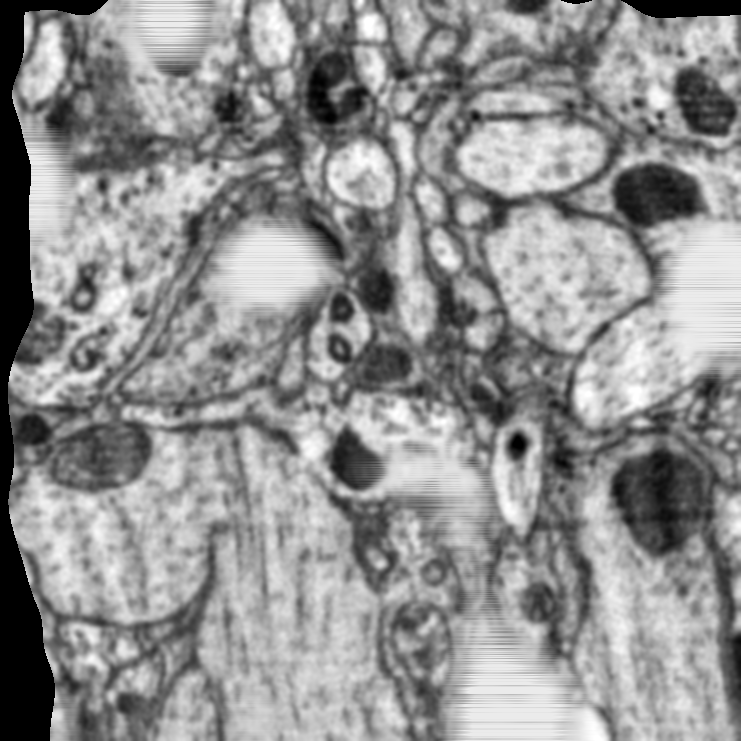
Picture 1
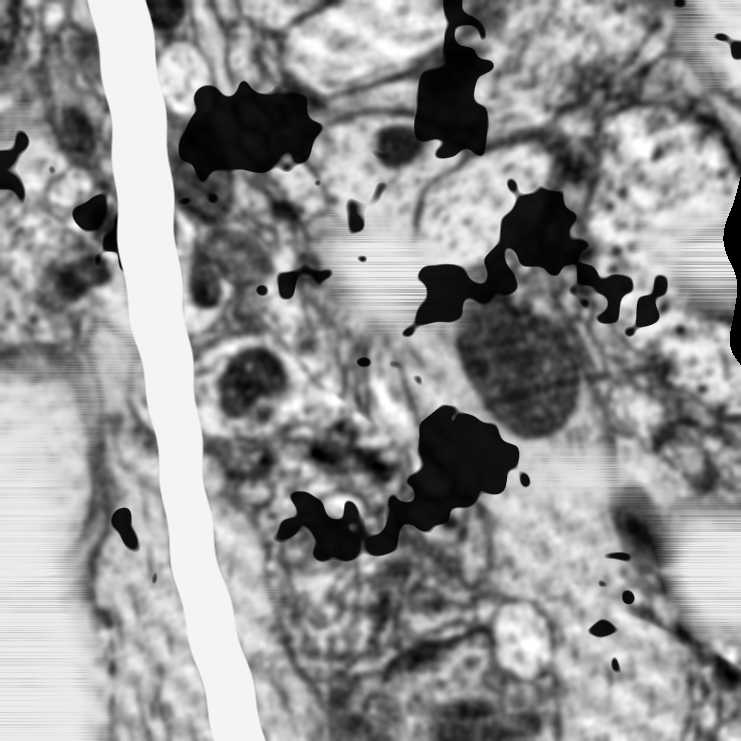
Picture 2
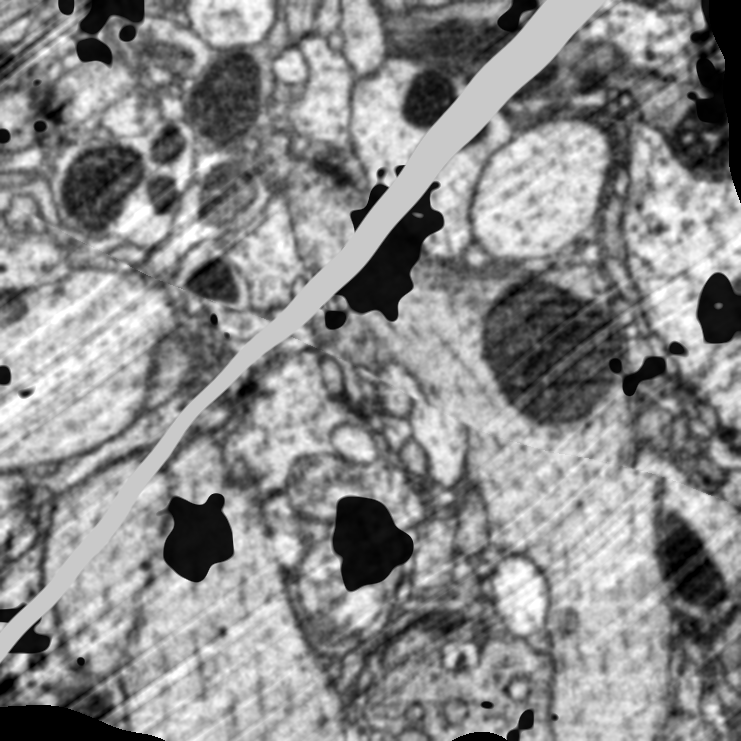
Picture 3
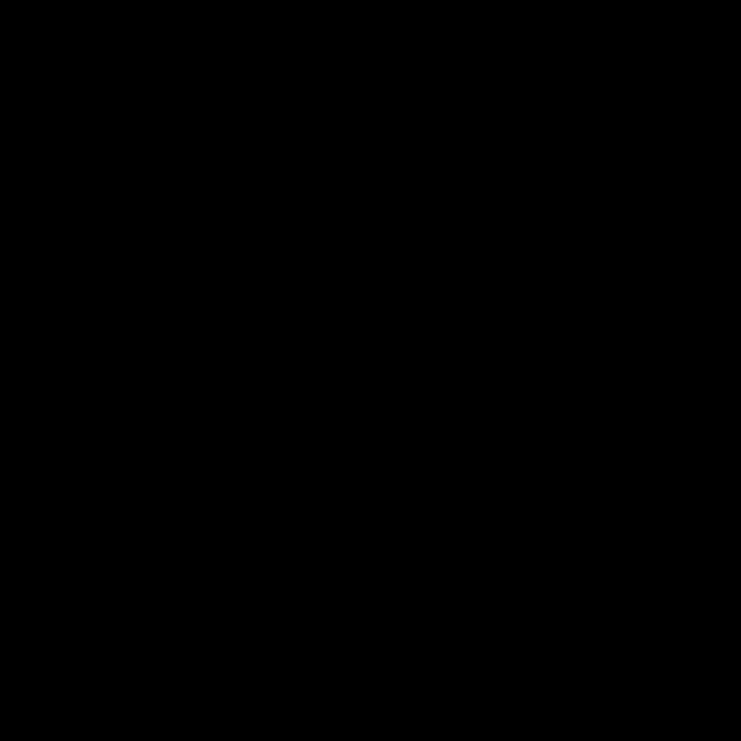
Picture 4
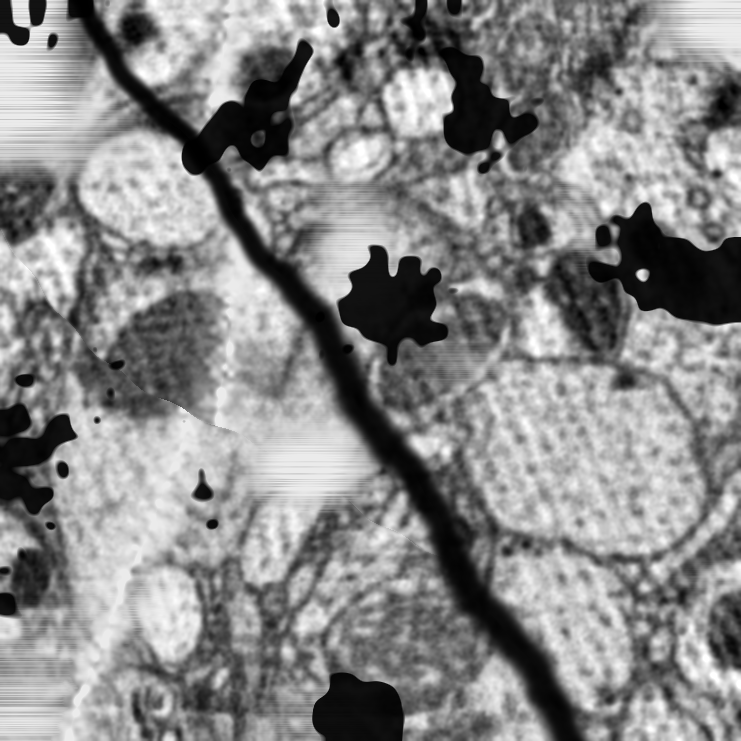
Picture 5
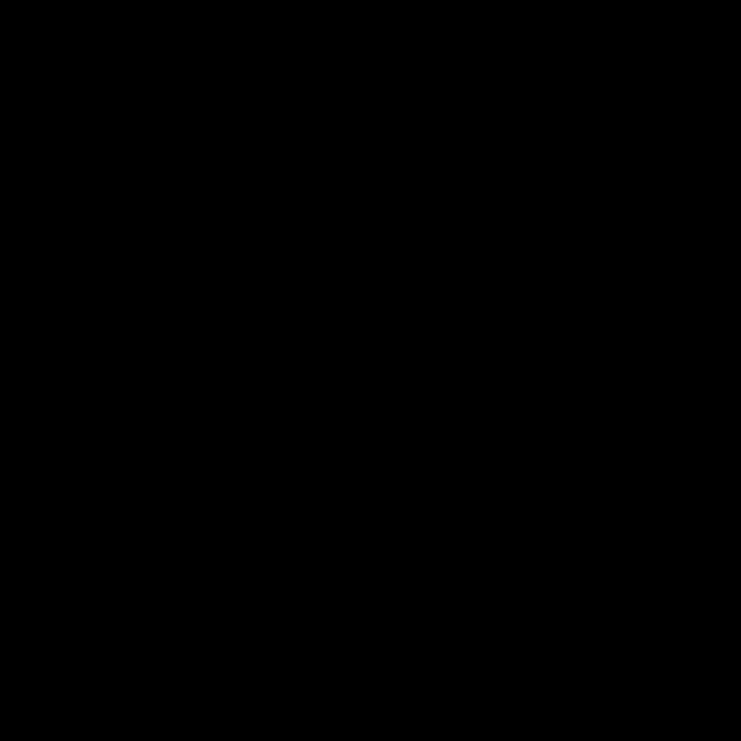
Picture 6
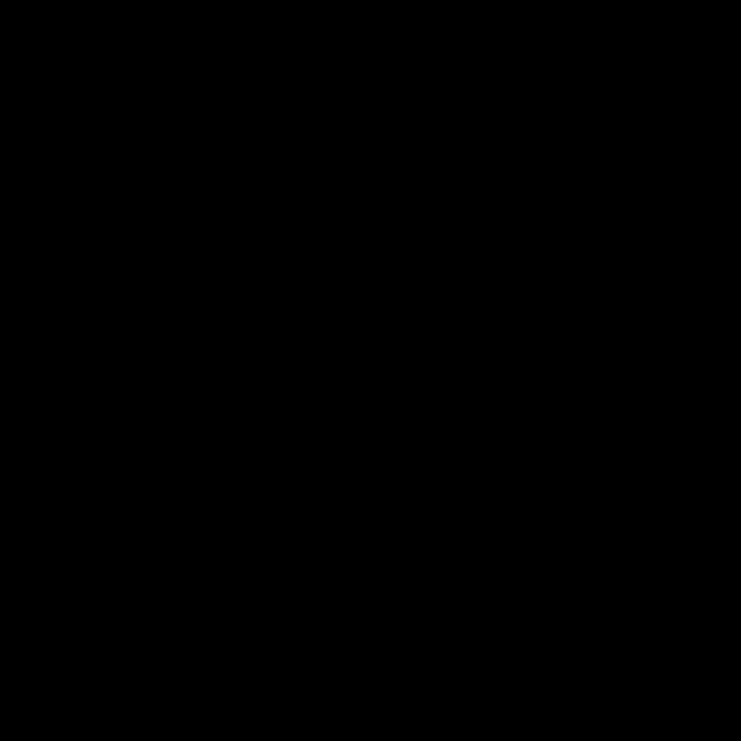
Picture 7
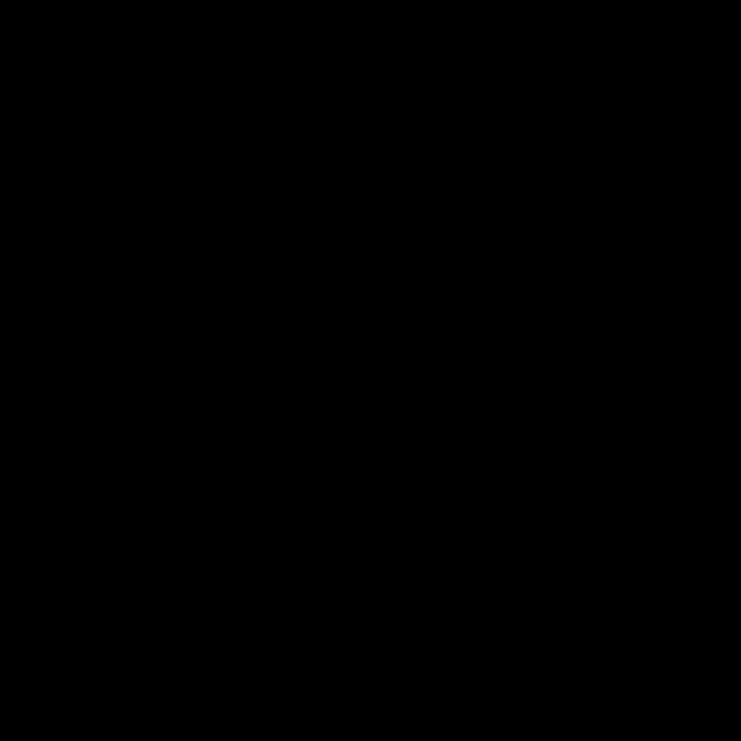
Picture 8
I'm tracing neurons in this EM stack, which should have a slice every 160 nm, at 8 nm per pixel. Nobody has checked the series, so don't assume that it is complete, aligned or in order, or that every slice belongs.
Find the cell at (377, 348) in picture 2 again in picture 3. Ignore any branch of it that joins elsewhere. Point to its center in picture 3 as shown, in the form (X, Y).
(439, 428)

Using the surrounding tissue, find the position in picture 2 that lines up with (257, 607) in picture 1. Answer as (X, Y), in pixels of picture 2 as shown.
(121, 556)

